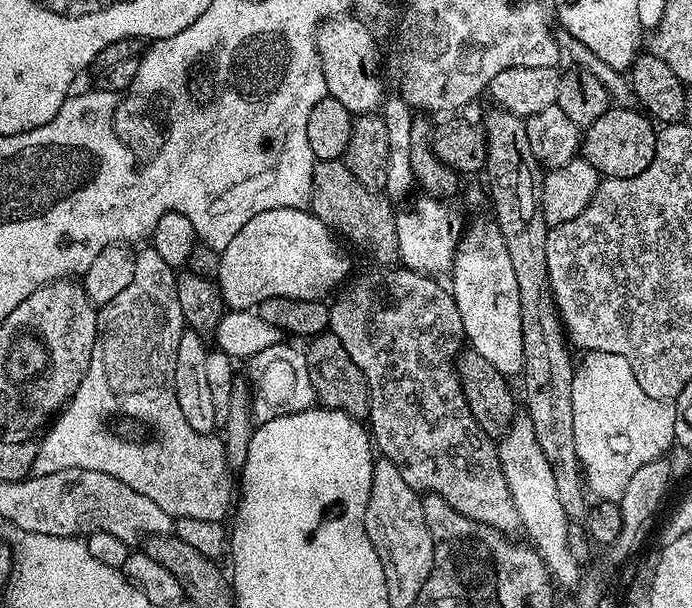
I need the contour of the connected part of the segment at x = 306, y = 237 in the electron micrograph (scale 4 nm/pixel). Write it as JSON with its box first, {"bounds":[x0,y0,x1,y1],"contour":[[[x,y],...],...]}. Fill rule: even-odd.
{"bounds":[214,208,348,310],"contour":[[[275,208],[254,214],[234,238],[220,252],[220,265],[214,277],[220,286],[225,305],[232,310],[252,310],[266,298],[302,298],[319,300],[327,292],[339,289],[345,283],[348,272],[348,256],[340,249],[341,241],[310,210],[302,208]]]}

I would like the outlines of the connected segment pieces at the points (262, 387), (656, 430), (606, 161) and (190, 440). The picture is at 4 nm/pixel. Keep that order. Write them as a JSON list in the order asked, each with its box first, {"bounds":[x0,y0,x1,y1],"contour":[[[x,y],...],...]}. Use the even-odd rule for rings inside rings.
[{"bounds":[246,342,316,425],"contour":[[[281,342],[254,354],[246,364],[246,379],[252,390],[252,419],[257,425],[270,422],[279,416],[301,412],[316,404],[314,386],[310,386],[310,370],[306,370],[306,358],[298,347],[291,348]]]},{"bounds":[572,352,676,501],"contour":[[[588,352],[585,360],[575,365],[572,374],[572,401],[574,402],[574,450],[578,450],[578,458],[584,482],[589,493],[593,492],[596,500],[619,501],[634,473],[646,466],[646,462],[654,462],[665,455],[668,447],[673,447],[674,418],[676,409],[667,400],[650,398],[642,386],[638,386],[638,378],[634,378],[634,370],[630,370],[630,362],[622,358],[622,354],[606,354],[605,352]]]},{"bounds":[580,106,657,178],"contour":[[[609,106],[602,118],[583,129],[580,141],[582,159],[590,162],[601,177],[634,178],[654,162],[657,131],[657,125],[643,111],[632,106]]]},{"bounds":[31,246,234,522],"contour":[[[144,246],[141,248],[144,249],[139,249],[136,252],[134,279],[128,283],[126,290],[122,290],[117,296],[110,298],[110,302],[103,304],[96,313],[96,337],[94,338],[94,350],[90,358],[90,366],[86,370],[86,374],[82,378],[76,393],[72,395],[63,411],[51,421],[51,424],[53,423],[52,429],[45,434],[44,441],[39,441],[31,475],[54,474],[57,470],[70,470],[71,468],[98,470],[102,474],[110,474],[110,478],[118,478],[118,482],[126,482],[126,486],[138,490],[138,494],[146,494],[146,498],[150,498],[150,502],[162,506],[162,510],[166,510],[166,514],[170,517],[175,519],[202,519],[205,522],[223,521],[225,519],[224,515],[227,512],[229,515],[234,504],[234,476],[228,467],[224,444],[220,441],[219,435],[198,434],[191,428],[190,422],[186,422],[186,417],[178,406],[178,394],[174,390],[174,362],[178,359],[178,338],[182,338],[182,334],[186,331],[182,310],[178,306],[177,273],[152,247]],[[111,416],[129,416],[130,419],[145,424],[152,431],[152,440],[123,440],[122,437],[115,436],[112,432],[104,432],[104,420],[110,419]]]}]

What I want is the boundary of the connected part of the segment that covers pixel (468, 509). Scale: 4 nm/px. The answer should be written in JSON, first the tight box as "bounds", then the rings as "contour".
{"bounds":[328,266,521,534],"contour":[[[380,266],[375,269],[377,272],[364,272],[361,276],[356,277],[353,275],[339,289],[340,297],[334,302],[331,301],[328,309],[328,328],[340,339],[342,346],[346,346],[346,354],[350,354],[350,358],[354,358],[354,366],[358,366],[358,370],[364,372],[368,383],[370,410],[366,420],[370,425],[370,435],[374,441],[375,451],[383,459],[394,462],[394,466],[398,466],[398,474],[402,474],[406,486],[413,488],[417,494],[431,494],[442,498],[458,514],[469,516],[470,519],[477,520],[480,524],[491,528],[497,528],[505,534],[519,533],[521,531],[520,518],[518,510],[515,509],[514,502],[511,500],[510,487],[506,484],[506,477],[502,472],[502,462],[499,460],[497,445],[494,443],[493,437],[487,436],[478,426],[478,422],[474,422],[474,418],[470,414],[470,406],[466,402],[466,394],[462,394],[462,386],[456,373],[455,359],[465,347],[466,337],[462,326],[462,314],[458,314],[458,306],[454,302],[452,293],[445,285],[444,288],[440,285],[439,279],[423,276],[420,272],[409,272],[403,266],[392,267]]]}

